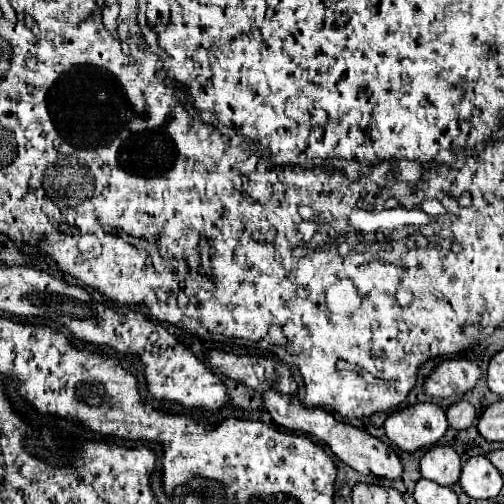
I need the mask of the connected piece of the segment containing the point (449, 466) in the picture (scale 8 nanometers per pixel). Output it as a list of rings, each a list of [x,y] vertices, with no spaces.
[[[434,446],[420,458],[420,474],[440,486],[454,486],[462,470],[462,460],[450,446]]]

